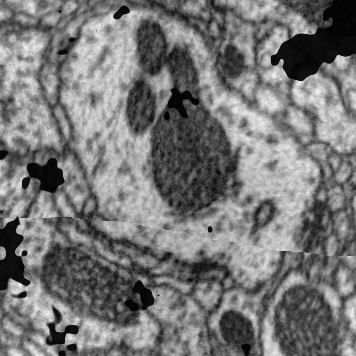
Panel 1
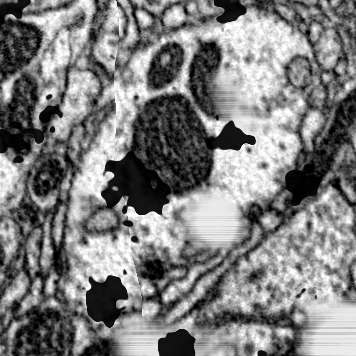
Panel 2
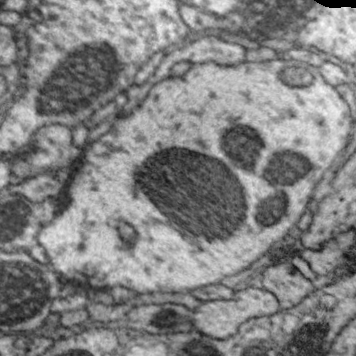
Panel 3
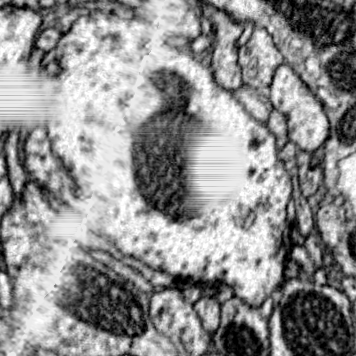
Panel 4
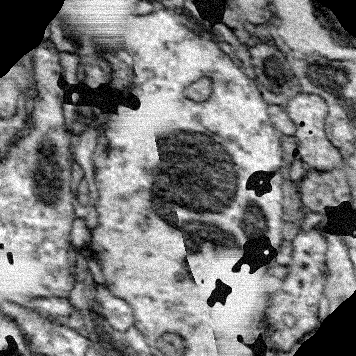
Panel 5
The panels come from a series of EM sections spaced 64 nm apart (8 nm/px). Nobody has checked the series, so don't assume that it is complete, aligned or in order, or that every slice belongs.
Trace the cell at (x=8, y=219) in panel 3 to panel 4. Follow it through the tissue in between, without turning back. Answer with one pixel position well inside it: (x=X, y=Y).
(x=242, y=335)

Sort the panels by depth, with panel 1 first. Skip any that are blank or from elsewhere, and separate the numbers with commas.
1, 4, 3, 5, 2

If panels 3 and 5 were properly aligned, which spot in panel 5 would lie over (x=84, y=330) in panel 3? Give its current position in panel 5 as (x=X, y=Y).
(x=233, y=1)

